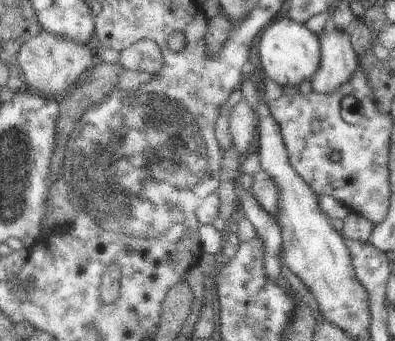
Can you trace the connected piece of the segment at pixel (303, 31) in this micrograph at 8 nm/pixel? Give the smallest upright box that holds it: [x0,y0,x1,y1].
[256,16,321,86]

